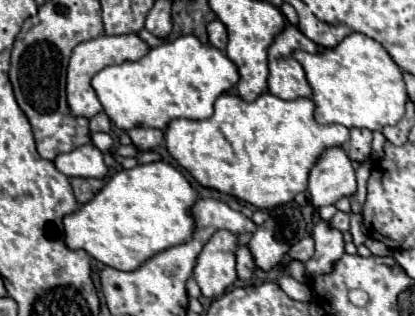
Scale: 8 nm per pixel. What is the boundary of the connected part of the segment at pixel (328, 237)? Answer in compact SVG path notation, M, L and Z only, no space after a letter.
M318 221L312 237L316 241L316 253L310 261L304 263L308 283L320 275L330 273L334 269L334 263L344 255L342 233L338 233L336 229L330 229L328 221Z

